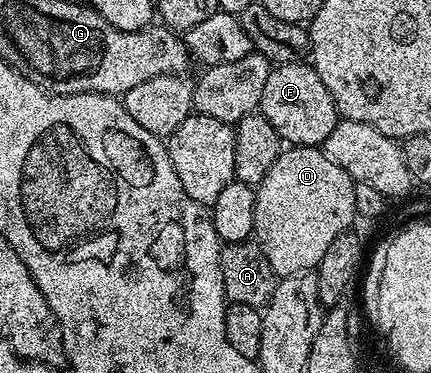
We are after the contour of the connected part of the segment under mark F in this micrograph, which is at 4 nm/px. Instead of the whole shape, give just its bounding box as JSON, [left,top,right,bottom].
[260,63,339,148]

